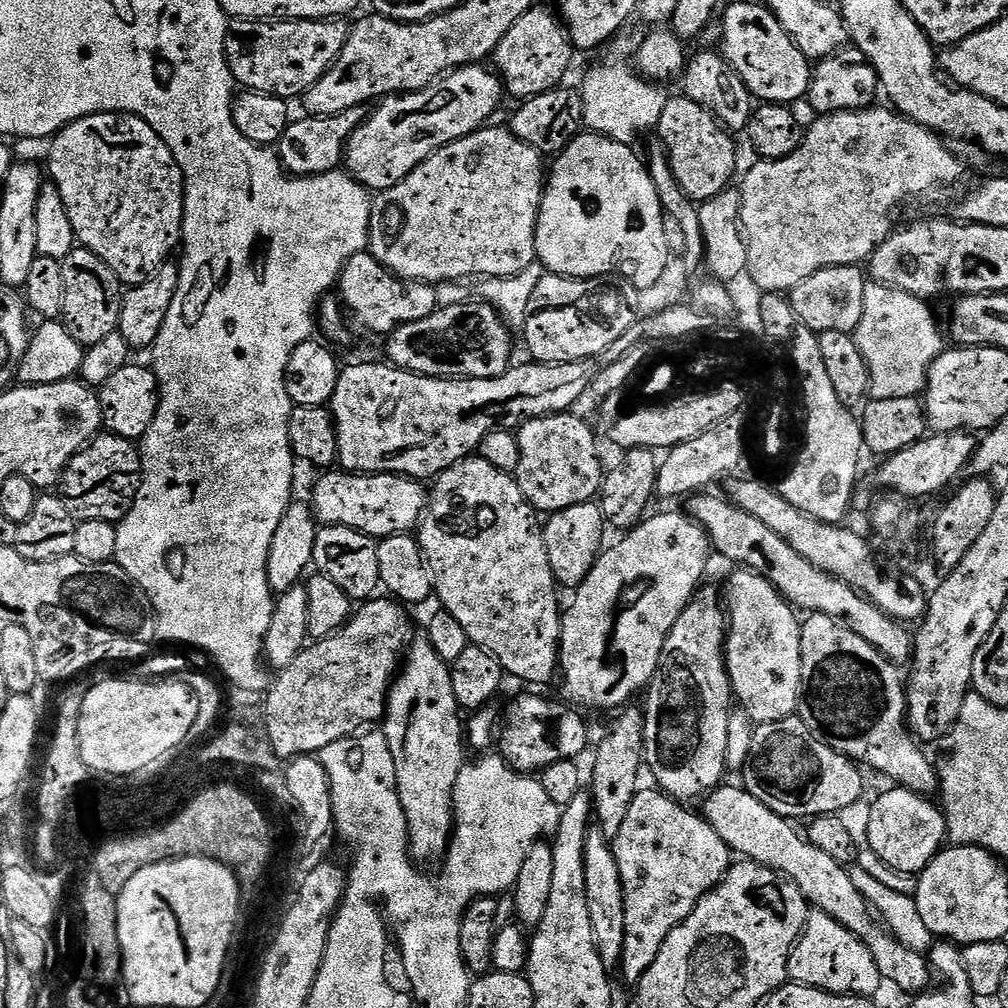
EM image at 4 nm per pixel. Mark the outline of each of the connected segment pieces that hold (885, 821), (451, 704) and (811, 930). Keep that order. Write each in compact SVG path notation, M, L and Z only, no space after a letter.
M892 786L873 802L868 812L867 847L900 872L919 873L945 847L944 835L950 825L943 811L928 800L931 799L927 795Z
M426 638L415 640L407 645L402 667L388 690L382 731L394 758L396 789L408 823L408 851L412 853L412 859L416 862L436 859L439 861L447 853L454 831L452 791L454 782L458 782L458 774L466 763L466 728L462 723L462 716L460 720L460 703L454 698L454 682L449 661L443 660Z
M809 911L808 920L804 924L804 932L792 947L790 962L788 963L788 979L794 984L805 984L823 992L837 992L840 996L867 996L875 997L876 991L882 987L880 971L874 966L874 958L870 950L846 926L842 926L830 914Z

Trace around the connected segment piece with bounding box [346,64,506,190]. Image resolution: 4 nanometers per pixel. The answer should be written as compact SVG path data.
M470 64L449 71L447 75L437 80L435 84L429 84L427 88L383 97L378 104L380 109L377 112L373 111L364 121L364 125L348 140L347 171L359 184L369 190L395 188L427 156L434 154L440 148L445 148L447 144L458 138L466 138L472 132L479 132L491 121L492 116L501 107L500 99L505 99L506 96L504 86L500 83L500 77L491 67L484 67L488 66Z

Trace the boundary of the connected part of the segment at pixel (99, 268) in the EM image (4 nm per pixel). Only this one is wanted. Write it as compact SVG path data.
M79 246L73 248L71 254L60 261L62 266L62 314L59 319L62 321L64 328L87 350L92 348L102 338L109 334L114 334L120 326L120 311L122 310L122 298L124 292L118 277L98 254L94 254L88 248Z

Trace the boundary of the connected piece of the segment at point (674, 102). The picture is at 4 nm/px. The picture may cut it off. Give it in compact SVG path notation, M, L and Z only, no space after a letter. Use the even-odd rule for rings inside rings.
M683 94L673 95L662 110L658 129L658 138L668 153L668 161L676 181L682 186L687 196L697 202L714 198L729 187L735 170L735 152L737 141L733 133L710 114L698 102Z

